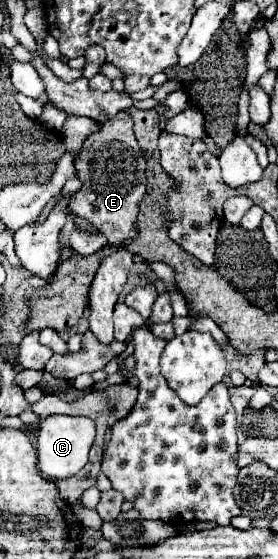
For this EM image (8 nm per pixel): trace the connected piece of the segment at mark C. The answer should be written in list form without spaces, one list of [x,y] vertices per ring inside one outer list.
[[[49,416],[45,420],[39,418],[39,436],[37,436],[39,470],[47,478],[67,478],[77,474],[87,464],[87,454],[93,440],[95,440],[95,424],[91,418],[75,418],[75,416]]]

